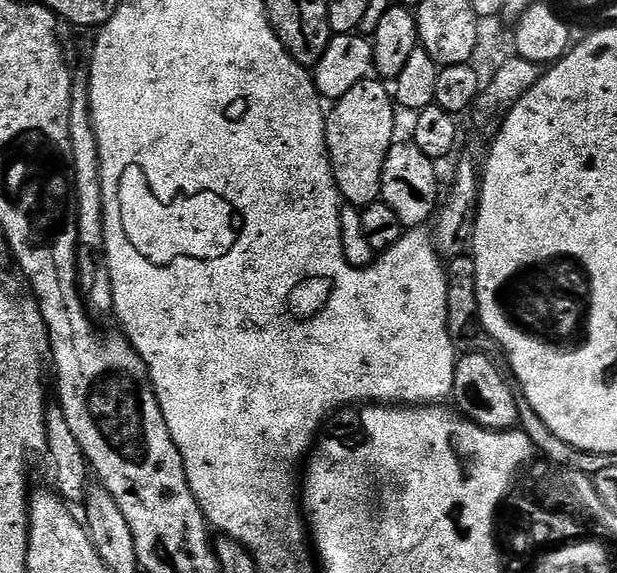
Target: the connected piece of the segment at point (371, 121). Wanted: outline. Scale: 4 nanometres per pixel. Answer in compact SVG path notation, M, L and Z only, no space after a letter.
M371 76L356 84L348 96L337 99L333 106L334 111L329 111L326 120L326 143L338 193L349 205L365 208L379 201L382 196L382 173L386 167L386 157L396 144L396 102L387 83Z

